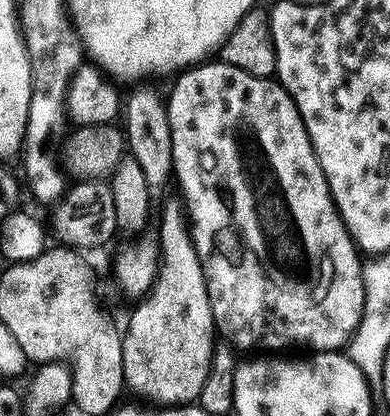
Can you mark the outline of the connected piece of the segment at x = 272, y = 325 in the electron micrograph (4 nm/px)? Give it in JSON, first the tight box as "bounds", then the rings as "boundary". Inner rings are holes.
{"bounds":[166,61,365,353],"boundary":[[[203,61],[192,65],[178,76],[179,80],[171,87],[171,96],[166,96],[169,129],[173,141],[173,173],[179,177],[183,189],[185,215],[189,220],[191,239],[203,266],[203,276],[207,282],[207,292],[211,302],[211,317],[216,328],[223,327],[222,334],[230,339],[236,348],[268,347],[268,352],[279,353],[282,347],[311,347],[316,352],[334,351],[342,348],[355,334],[363,316],[365,289],[363,288],[363,268],[360,252],[351,234],[343,228],[339,212],[329,193],[325,173],[315,156],[313,145],[307,136],[305,125],[299,116],[297,105],[289,93],[274,78],[253,77],[241,69],[222,61]]]}

